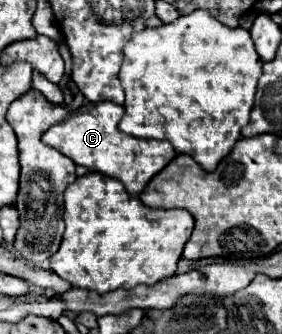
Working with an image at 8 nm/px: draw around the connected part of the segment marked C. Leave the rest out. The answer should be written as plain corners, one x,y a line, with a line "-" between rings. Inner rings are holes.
86,102
78,110
74,110
66,120
46,130
42,140
58,152
66,154
76,164
120,180
128,194
138,196
146,188
146,184
176,156
176,150
166,140
138,140
120,132
118,122
122,116
124,106
110,102

